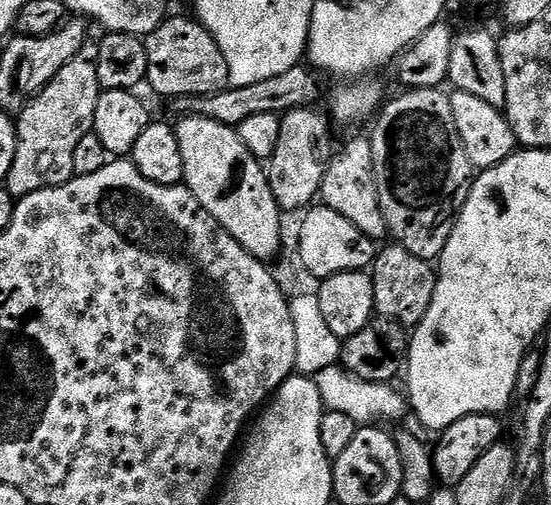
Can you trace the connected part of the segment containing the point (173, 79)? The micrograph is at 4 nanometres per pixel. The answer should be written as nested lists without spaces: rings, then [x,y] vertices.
[[[167,17],[144,38],[148,52],[146,82],[167,100],[189,98],[195,94],[215,94],[230,86],[228,60],[224,60],[220,44],[216,44],[201,22],[190,18]]]

